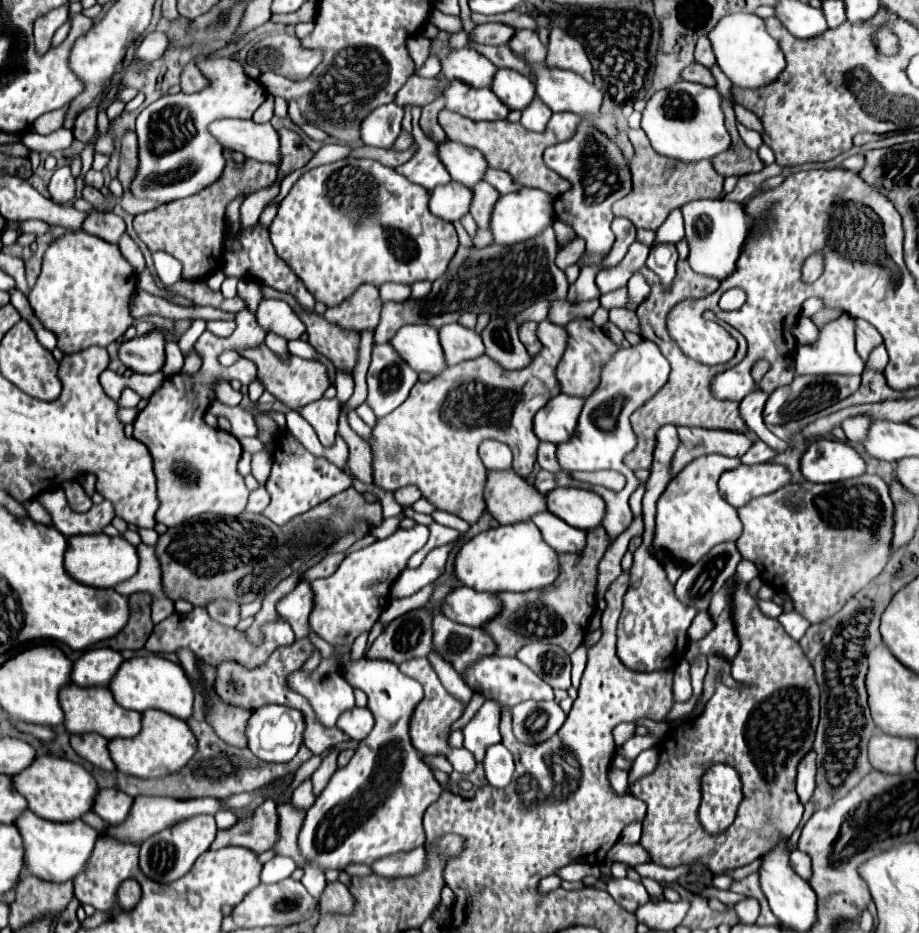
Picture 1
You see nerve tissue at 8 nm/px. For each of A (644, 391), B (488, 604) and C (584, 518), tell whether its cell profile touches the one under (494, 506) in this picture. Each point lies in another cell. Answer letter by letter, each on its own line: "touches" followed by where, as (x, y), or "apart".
A: touches (538, 490)
B: apart
C: touches (545, 502)

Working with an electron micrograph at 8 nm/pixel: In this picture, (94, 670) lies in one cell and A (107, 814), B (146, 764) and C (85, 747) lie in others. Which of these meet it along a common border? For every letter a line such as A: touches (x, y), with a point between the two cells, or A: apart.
A: apart
B: apart
C: apart

